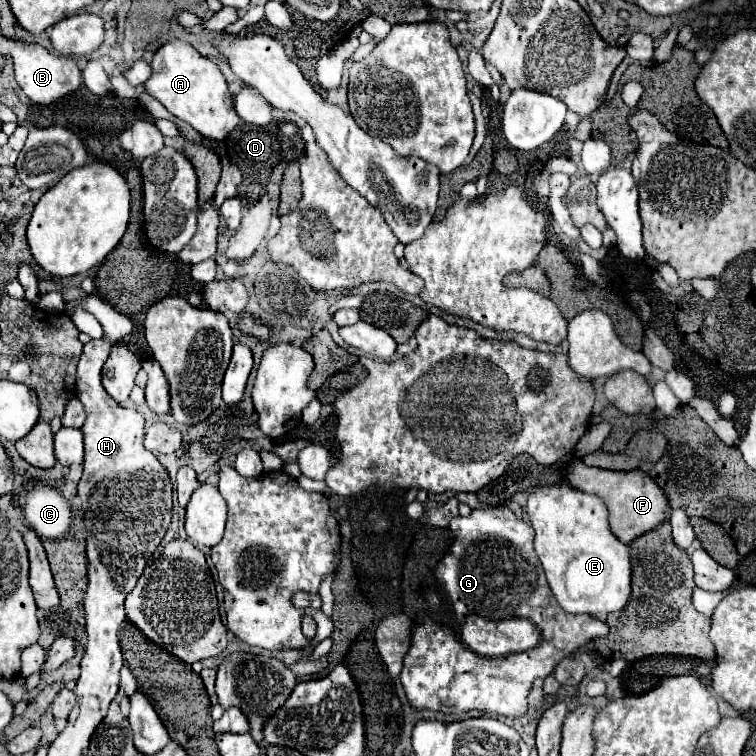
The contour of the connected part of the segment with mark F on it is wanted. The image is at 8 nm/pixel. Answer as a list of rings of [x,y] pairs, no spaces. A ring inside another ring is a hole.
[[[576,459],[568,465],[566,479],[572,487],[598,495],[606,501],[610,511],[610,529],[622,543],[632,543],[634,537],[642,537],[644,533],[660,527],[660,523],[666,523],[670,517],[668,497],[664,497],[664,491],[642,469],[608,471],[608,469],[588,467],[580,459]]]

